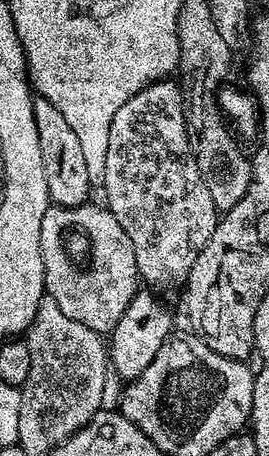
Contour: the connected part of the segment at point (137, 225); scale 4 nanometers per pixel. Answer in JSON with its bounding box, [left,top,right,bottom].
[104,78,220,290]

